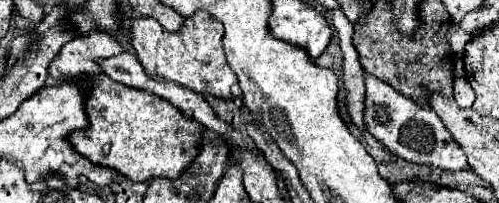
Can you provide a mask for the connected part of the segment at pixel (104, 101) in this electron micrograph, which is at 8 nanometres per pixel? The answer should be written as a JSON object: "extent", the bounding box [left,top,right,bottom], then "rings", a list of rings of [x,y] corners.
{"extent":[70,74,204,182],"rings":[[[106,74],[80,78],[78,82],[92,86],[86,98],[90,126],[70,136],[74,150],[84,158],[112,168],[134,182],[146,182],[154,178],[176,180],[194,164],[200,154],[200,142],[204,134],[202,124],[186,118],[168,100],[138,88],[128,88],[120,82],[114,82]]]}

